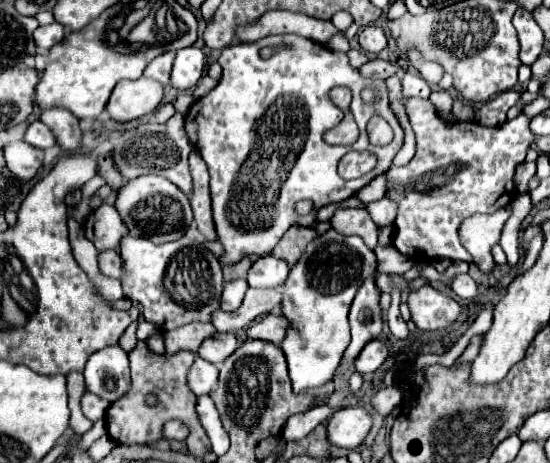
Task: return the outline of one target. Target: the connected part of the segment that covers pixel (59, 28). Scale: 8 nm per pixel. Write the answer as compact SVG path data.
M52 22L48 26L40 26L34 30L34 42L40 50L48 50L54 44L58 44L64 38L64 26L58 22Z

